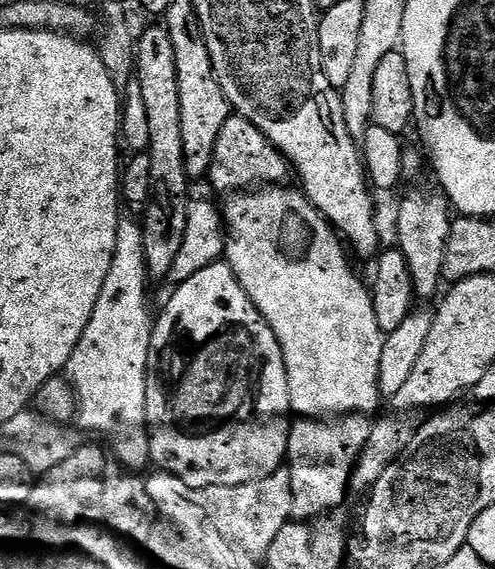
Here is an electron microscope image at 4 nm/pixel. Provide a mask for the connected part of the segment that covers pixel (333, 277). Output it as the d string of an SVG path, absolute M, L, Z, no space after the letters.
M267 183L267 184L264 184L262 187L252 188L250 191L236 192L234 196L232 196L230 200L228 200L228 201L231 201L231 200L232 201L228 203L227 209L225 205L225 228L229 234L228 239L227 239L227 251L226 251L225 257L226 257L226 260L229 262L231 268L234 269L236 273L238 273L240 280L243 282L244 287L247 288L248 293L250 293L251 297L254 298L259 308L263 310L263 316L266 317L268 321L274 324L275 334L279 336L279 342L281 342L283 345L283 353L286 354L287 356L287 374L289 375L291 379L291 404L293 406L294 412L296 414L300 413L300 415L304 417L304 421L296 420L293 425L293 449L294 449L294 452L297 451L300 453L301 456L303 456L303 466L300 467L299 469L300 474L298 473L298 476L301 478L301 481L302 481L301 476L303 476L303 481L305 484L307 484L307 486L305 486L304 489L302 486L301 493L302 493L302 496L303 496L303 493L305 496L307 496L308 503L311 504L312 507L316 509L314 512L316 514L323 515L323 514L326 514L328 511L338 510L335 508L337 508L338 505L341 504L342 501L346 499L347 484L349 484L351 481L351 469L353 473L353 470L356 468L356 465L357 465L356 450L355 450L355 453L353 450L351 450L351 448L353 448L355 445L354 439L351 437L347 437L344 439L344 441L342 441L342 439L339 438L339 436L341 436L343 433L343 428L345 428L346 425L349 424L351 421L351 417L347 413L371 413L379 405L379 397L381 398L381 382L379 379L379 372L381 371L381 355L383 354L383 342L385 340L385 330L383 326L380 325L379 319L377 317L377 311L375 310L375 298L373 296L372 290L368 288L368 286L367 286L367 289L365 286L363 286L362 279L359 278L358 275L355 274L353 270L351 270L351 265L349 262L347 262L347 253L345 250L343 250L342 243L339 242L340 234L336 232L331 222L328 221L327 218L323 216L320 206L314 203L308 203L306 201L306 198L304 197L304 194L300 192L300 190L299 190L299 193L300 193L299 194L297 190L286 189L285 186L286 184L283 184L283 183Z

